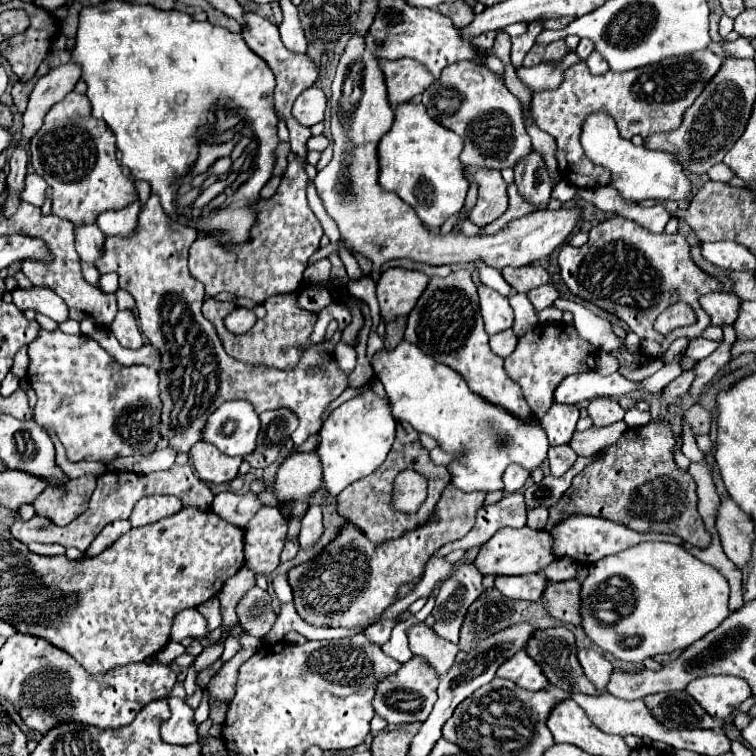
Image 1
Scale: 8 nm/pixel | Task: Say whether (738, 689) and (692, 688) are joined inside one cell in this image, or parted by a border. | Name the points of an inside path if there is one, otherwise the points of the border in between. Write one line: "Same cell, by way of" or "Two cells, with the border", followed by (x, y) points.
Same cell, by way of (738, 687), (708, 682)

